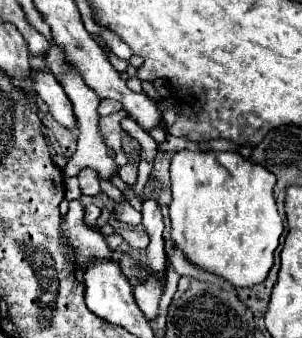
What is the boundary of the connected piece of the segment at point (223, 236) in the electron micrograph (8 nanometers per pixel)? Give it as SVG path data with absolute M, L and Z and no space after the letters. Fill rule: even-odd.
M181 150L171 160L171 190L173 200L169 206L171 216L171 236L185 256L213 272L233 286L253 286L265 280L273 266L273 252L283 234L283 218L277 212L277 200L273 196L273 186L277 178L257 162L243 158L239 152L191 152Z

